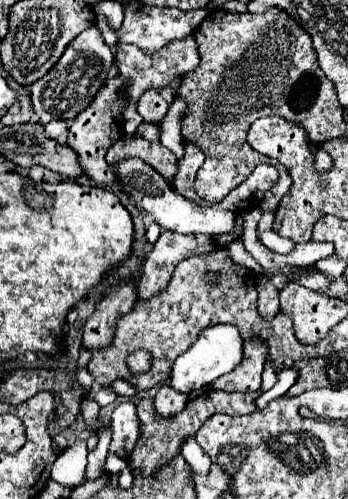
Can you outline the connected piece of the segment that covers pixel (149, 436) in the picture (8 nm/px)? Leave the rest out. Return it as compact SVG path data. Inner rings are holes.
M206 390L202 392L198 398L194 398L192 402L186 404L186 408L170 420L162 420L154 414L154 406L152 406L152 398L144 398L136 404L138 410L138 420L142 422L142 440L138 440L138 448L134 448L128 466L134 470L142 470L144 476L152 476L156 472L156 468L160 468L162 464L170 462L174 456L178 456L180 452L180 444L182 438L186 436L194 436L200 426L214 414L226 412L226 414L252 414L256 412L256 398L260 396L260 392L250 392L250 394L230 394L230 392L220 392L220 390Z

